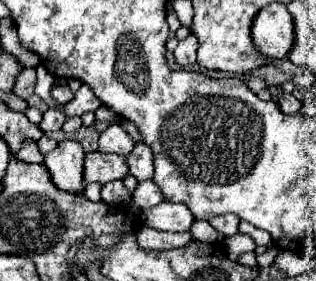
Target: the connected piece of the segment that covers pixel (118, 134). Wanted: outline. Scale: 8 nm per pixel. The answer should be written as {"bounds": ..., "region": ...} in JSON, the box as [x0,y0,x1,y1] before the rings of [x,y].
{"bounds":[98,123,134,155],"region":[[[112,123],[108,125],[108,129],[104,129],[100,133],[98,139],[98,151],[102,153],[118,153],[118,155],[128,155],[134,147],[134,141],[130,139],[130,135],[118,125]]]}

